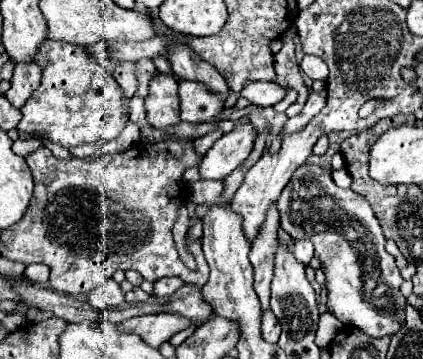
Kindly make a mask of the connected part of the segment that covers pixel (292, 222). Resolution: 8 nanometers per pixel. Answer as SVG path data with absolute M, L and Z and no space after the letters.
M302 165L296 169L292 179L284 187L278 199L278 211L280 211L280 227L292 239L308 239L314 243L316 257L324 265L322 271L326 275L326 285L328 285L328 309L344 325L354 325L372 339L398 333L406 317L406 297L402 297L400 293L400 283L404 279L394 263L394 257L384 249L386 239L368 201L358 193L354 193L352 189L340 189L332 181L330 171L318 165Z

